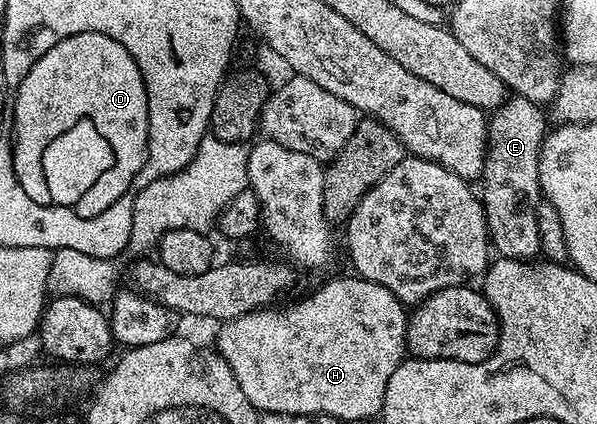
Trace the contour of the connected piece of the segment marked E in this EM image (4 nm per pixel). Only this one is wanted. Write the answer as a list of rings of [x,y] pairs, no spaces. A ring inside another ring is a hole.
[[[509,96],[506,97],[504,104],[492,111],[487,118],[489,148],[485,152],[485,168],[479,179],[480,185],[485,185],[482,190],[479,190],[481,207],[485,209],[492,249],[502,258],[510,258],[520,262],[536,259],[541,254],[539,220],[537,219],[537,207],[543,201],[539,176],[540,152],[543,141],[541,110],[542,107],[538,103],[518,96]]]

